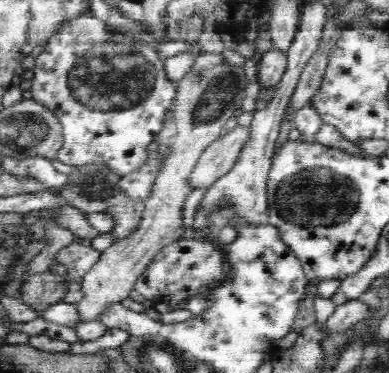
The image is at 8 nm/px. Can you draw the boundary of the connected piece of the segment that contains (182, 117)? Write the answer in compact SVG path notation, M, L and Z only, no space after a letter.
M201 52L196 57L191 72L179 81L177 101L174 102L177 136L165 155L166 165L155 181L152 197L144 204L138 229L133 236L102 252L101 258L91 270L81 277L83 300L77 302L79 320L71 328L78 328L86 322L99 321L111 306L121 304L125 298L129 298L139 276L143 275L158 250L181 237L184 232L182 206L185 197L191 193L187 176L199 162L204 150L218 139L227 120L235 114L235 107L241 107L247 82L243 67L229 63L222 53Z

